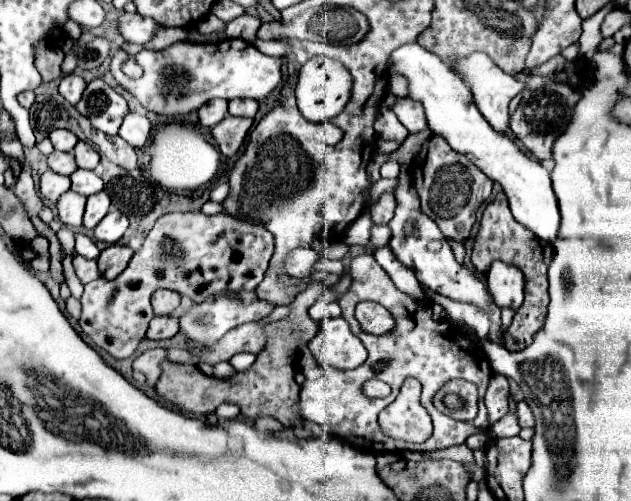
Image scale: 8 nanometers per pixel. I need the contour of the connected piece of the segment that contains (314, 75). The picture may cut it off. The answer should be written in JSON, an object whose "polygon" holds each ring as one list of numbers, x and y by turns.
{"polygon":[[314,56,302,66,302,70,298,74,298,84,296,84,298,108,306,120,330,122,334,116,338,116,344,110,344,106,348,102,350,86,352,86,352,78,340,62,324,58,324,56]]}

